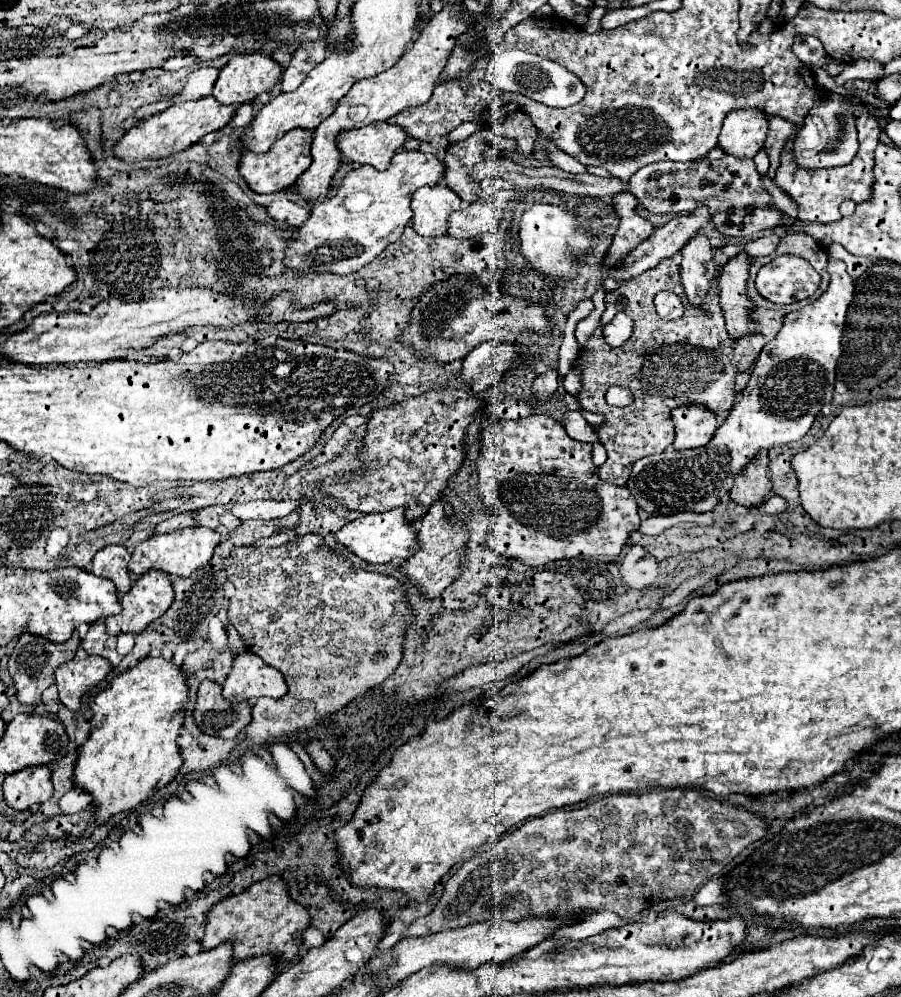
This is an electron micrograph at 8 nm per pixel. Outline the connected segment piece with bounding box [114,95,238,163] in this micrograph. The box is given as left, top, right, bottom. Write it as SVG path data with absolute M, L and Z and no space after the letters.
M212 95L196 99L196 101L180 101L172 107L168 107L166 111L152 115L150 119L144 119L136 127L132 127L120 139L120 143L114 147L114 153L128 163L140 161L140 159L160 159L160 157L172 155L174 151L182 151L182 149L194 145L204 135L226 127L230 123L230 119L234 117L236 109L238 109L238 105L222 105Z

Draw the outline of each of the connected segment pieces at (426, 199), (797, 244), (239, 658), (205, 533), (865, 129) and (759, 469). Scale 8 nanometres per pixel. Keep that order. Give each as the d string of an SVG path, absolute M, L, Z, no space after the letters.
M446 185L420 187L412 195L412 227L424 237L444 235L448 227L448 215L460 209L460 197Z
M788 233L786 237L780 239L780 245L776 247L774 251L776 255L782 255L782 253L796 253L804 259L812 259L812 267L822 275L822 283L820 287L826 289L828 287L828 253L826 249L816 241L812 239L810 235L806 233Z
M252 651L236 655L232 671L222 685L222 697L232 703L258 697L282 697L286 691L282 673L270 667L262 657L252 655Z
M188 527L188 529L164 533L164 535L152 535L150 539L142 541L134 549L132 559L128 563L128 569L136 575L142 575L150 569L160 569L160 571L166 571L170 575L188 577L194 569L200 569L210 561L214 547L218 543L220 543L220 533L216 533L214 529L208 529L208 527Z
M858 113L856 115L856 127L858 127L858 141L860 141L860 149L856 153L856 157L852 159L850 165L844 167L834 167L834 169L818 169L818 171L806 171L806 169L798 169L792 155L790 155L790 147L792 147L792 139L786 143L782 157L780 157L780 167L776 173L776 183L778 187L782 187L792 199L796 199L798 203L798 219L800 221L816 221L816 223L832 223L838 221L842 215L838 211L840 203L844 199L852 199L856 203L862 203L864 199L870 199L870 191L872 191L872 167L874 167L874 149L876 149L879 141L880 128L875 119L866 113Z
M760 451L752 463L744 469L744 475L736 477L730 497L734 503L754 509L766 501L772 491L772 481L768 477L768 451Z

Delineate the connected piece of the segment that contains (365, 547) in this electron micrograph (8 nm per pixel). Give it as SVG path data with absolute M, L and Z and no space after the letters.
M392 509L388 513L368 513L362 515L350 523L346 523L340 531L334 533L336 541L350 549L354 555L364 559L366 563L378 565L378 563L390 563L398 565L400 561L406 561L416 553L416 531L410 523L404 519L404 511Z

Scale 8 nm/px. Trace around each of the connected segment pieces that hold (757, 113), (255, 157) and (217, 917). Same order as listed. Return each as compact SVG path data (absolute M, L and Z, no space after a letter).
M762 109L730 111L724 119L718 145L736 157L754 157L766 141L768 117Z
M292 129L280 139L274 141L270 151L266 153L254 153L254 151L244 151L240 157L240 175L248 183L248 187L256 193L276 193L292 187L298 177L310 167L312 155L310 155L310 143L312 143L312 131L306 129Z
M276 877L256 881L238 895L232 895L208 911L206 935L202 939L202 949L214 949L222 943L232 943L234 961L252 959L264 953L276 953L276 971L286 969L300 957L302 933L308 927L308 913L298 903L288 899L284 883Z

